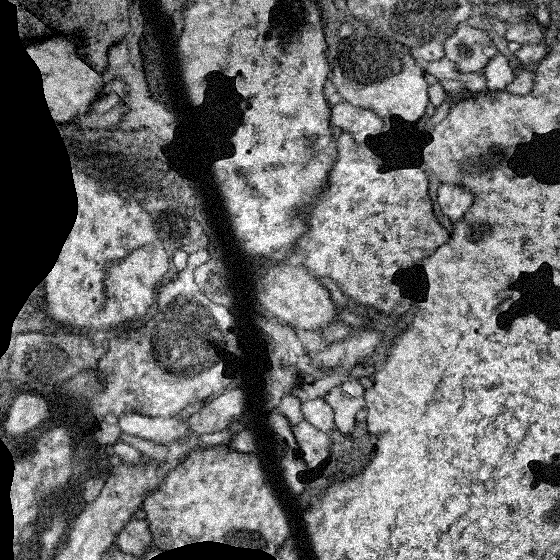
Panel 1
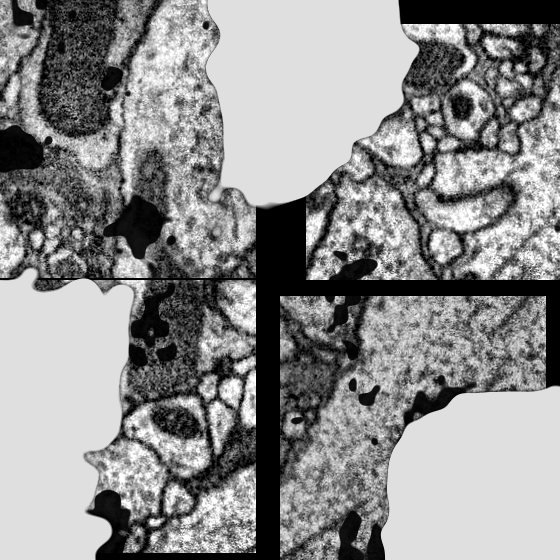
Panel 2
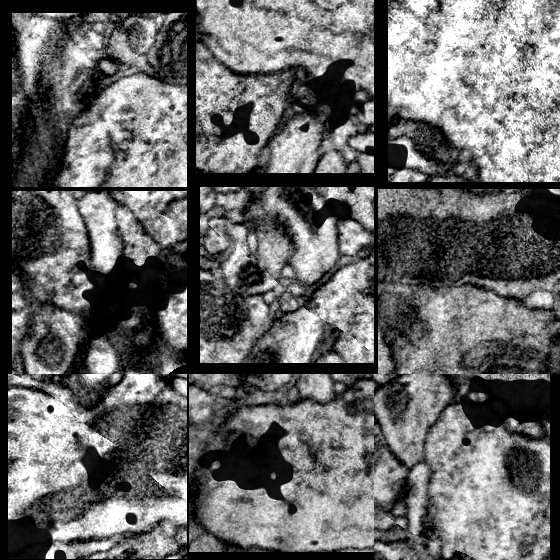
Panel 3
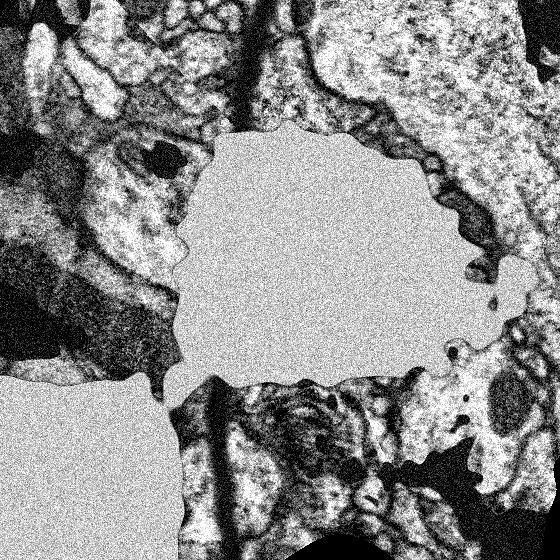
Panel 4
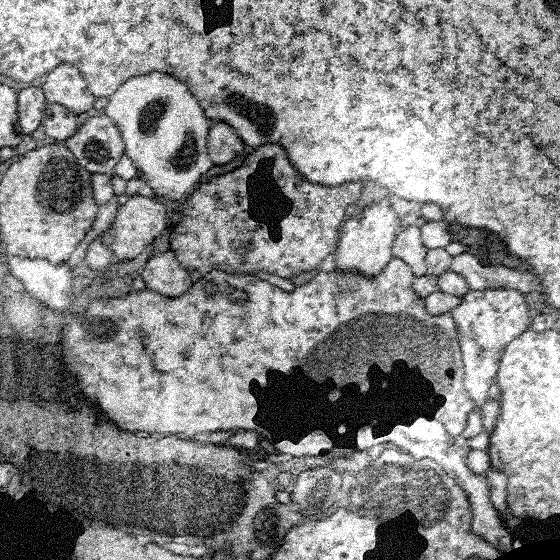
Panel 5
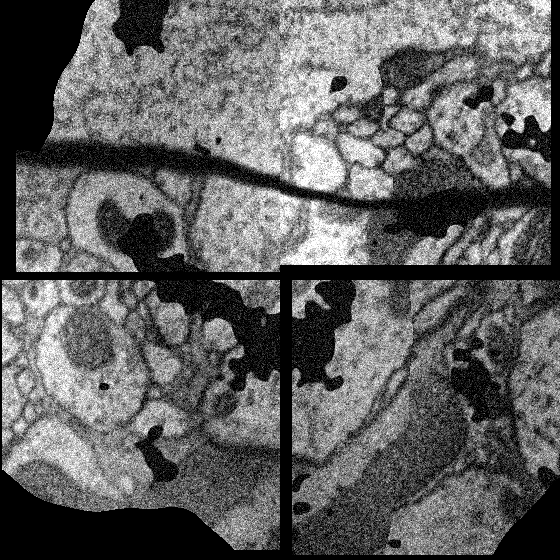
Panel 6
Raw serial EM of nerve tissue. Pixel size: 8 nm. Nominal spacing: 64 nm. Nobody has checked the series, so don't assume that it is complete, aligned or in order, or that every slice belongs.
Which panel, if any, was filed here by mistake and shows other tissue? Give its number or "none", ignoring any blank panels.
none

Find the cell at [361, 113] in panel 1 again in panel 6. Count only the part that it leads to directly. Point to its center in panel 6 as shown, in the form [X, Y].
[223, 330]

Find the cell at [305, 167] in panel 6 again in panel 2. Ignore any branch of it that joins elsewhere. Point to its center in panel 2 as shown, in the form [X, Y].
[248, 307]

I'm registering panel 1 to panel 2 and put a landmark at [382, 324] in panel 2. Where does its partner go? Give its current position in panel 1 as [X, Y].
[438, 283]

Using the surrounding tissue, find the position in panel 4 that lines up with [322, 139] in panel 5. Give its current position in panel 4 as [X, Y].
[351, 53]

